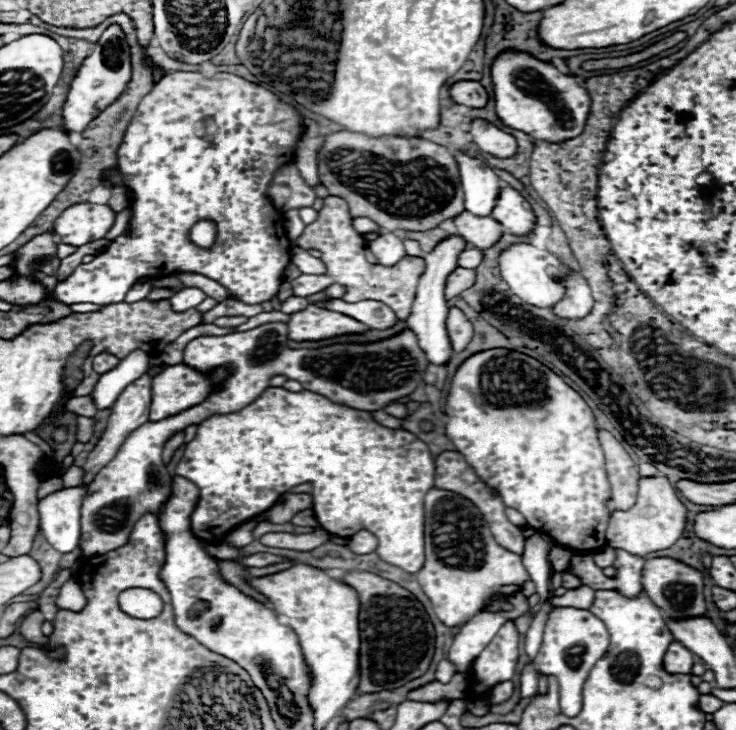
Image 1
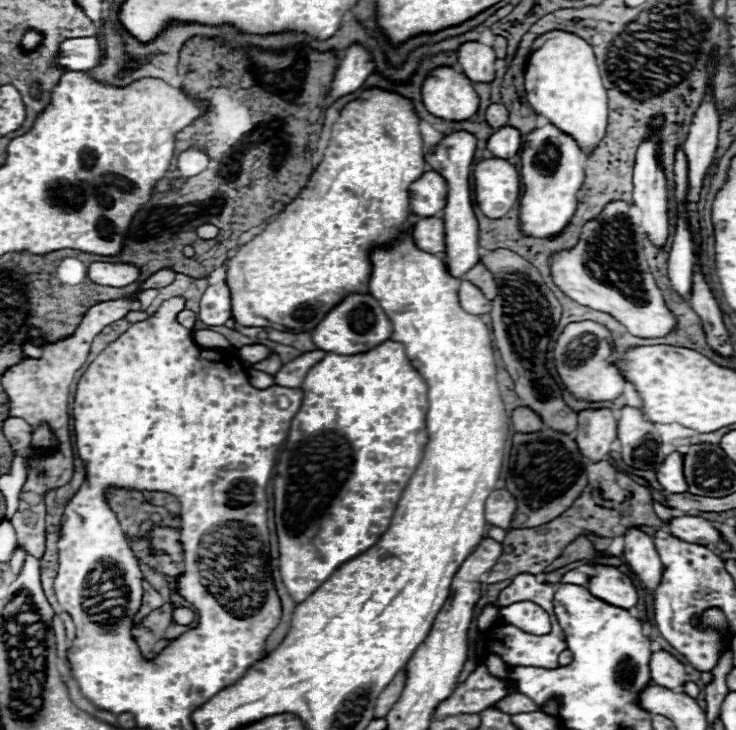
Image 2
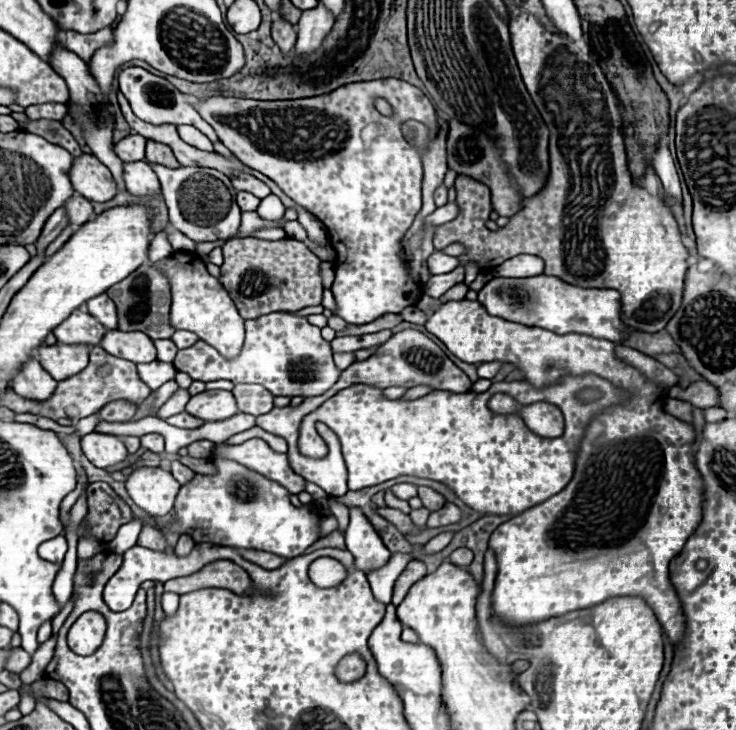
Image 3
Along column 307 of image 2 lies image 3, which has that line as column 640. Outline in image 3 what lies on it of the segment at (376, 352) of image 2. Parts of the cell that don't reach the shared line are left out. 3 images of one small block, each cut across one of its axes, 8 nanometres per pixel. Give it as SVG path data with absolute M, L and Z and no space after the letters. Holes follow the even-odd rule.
M470 300L442 304L428 318L426 328L462 362L482 364L500 360L514 364L524 372L524 380L534 382L536 388L550 386L566 374L598 374L632 394L630 400L608 408L590 422L586 438L580 444L576 472L570 484L558 492L558 496L538 504L538 508L528 508L516 518L500 524L490 536L488 546L498 562L498 574L492 590L494 616L504 626L522 628L574 610L598 606L614 596L638 596L650 604L670 642L674 644L682 640L686 624L680 600L668 580L668 562L682 550L684 542L694 532L694 526L702 520L704 484L690 454L694 428L664 412L662 404L666 394L658 390L654 382L642 378L638 370L620 362L614 354L616 344L610 340L574 332L558 336L542 328L522 328L522 324L510 324L508 320L490 316L482 304Z

